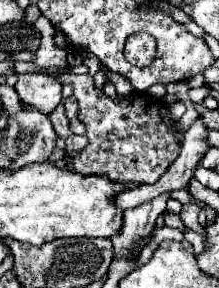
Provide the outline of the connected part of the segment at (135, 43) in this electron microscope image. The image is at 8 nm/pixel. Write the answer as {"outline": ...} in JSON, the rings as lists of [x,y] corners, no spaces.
{"outline":[[[132,34],[126,42],[126,56],[140,56],[152,58],[154,54],[154,40],[148,34]]]}

